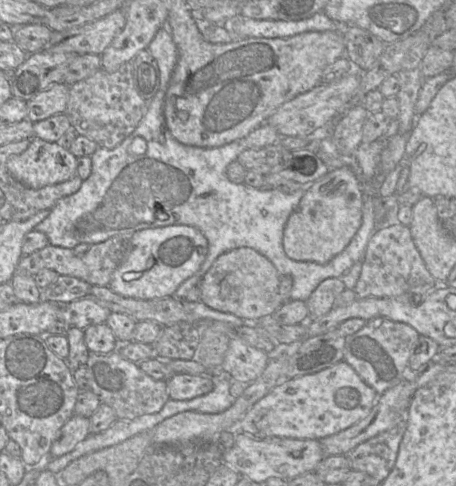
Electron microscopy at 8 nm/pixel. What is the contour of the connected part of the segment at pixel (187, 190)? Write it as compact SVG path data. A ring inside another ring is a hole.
M167 20L166 26L162 26L157 31L147 50L157 61L160 71L160 85L156 95L148 101L141 122L117 147L113 149L98 147L91 155L92 168L90 176L83 180L77 192L58 200L50 210L48 217L36 225L34 230L46 234L51 245L74 249L81 243L94 245L115 236L130 238L136 231L142 229L170 225L192 226L200 230L208 242L208 253L199 270L195 273L197 277L206 273L212 263L222 253L239 247L250 247L267 257L275 266L280 276L289 275L292 277L293 285L290 297L292 301L300 300L306 302L322 281L327 278L341 278L356 262L363 261L366 246L375 231L374 197L379 196L378 190L385 177L396 168L400 160L405 159L405 148L410 133L397 133L386 141L378 166L376 189L370 183L363 185L361 226L347 247L326 264L295 261L285 254L283 232L288 218L298 207L306 187L294 193L286 194L279 188L257 189L243 183L235 184L231 182L227 177L226 169L230 163L235 162L238 156L247 149L245 138L216 148L201 148L178 142L168 130L164 118L165 96L178 61L177 47L167 27ZM136 137L142 137L147 142L147 149L141 155L133 155L130 151L130 145Z

